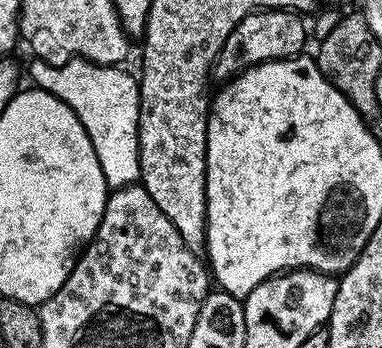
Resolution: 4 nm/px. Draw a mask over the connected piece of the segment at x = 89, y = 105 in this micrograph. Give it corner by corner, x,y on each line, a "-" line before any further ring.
38,57
32,58
31,63
31,79
36,88
41,91
48,91
53,97
57,97
61,101
65,101
69,105
69,109
73,109
73,113
77,113
77,117
81,121
81,125
85,125
85,133
89,133
89,141
93,141
93,149
97,153
97,161
101,161
101,173
105,173
105,181
108,188
129,187
140,182
139,177
139,85
134,74
130,75
127,71
122,71
122,66
103,67
100,63
90,63
88,59
73,58
68,63
47,63

